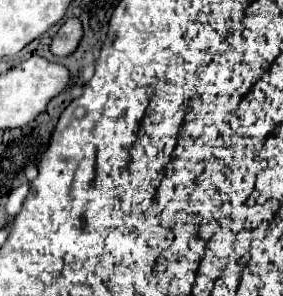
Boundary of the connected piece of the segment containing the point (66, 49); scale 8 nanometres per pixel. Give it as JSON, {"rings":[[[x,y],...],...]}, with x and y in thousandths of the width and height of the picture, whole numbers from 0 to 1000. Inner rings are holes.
{"rings":[[[244,61],[201,108],[201,122],[187,122],[180,142],[180,176],[194,189],[244,189],[258,182],[293,128],[293,81],[279,61]]]}

